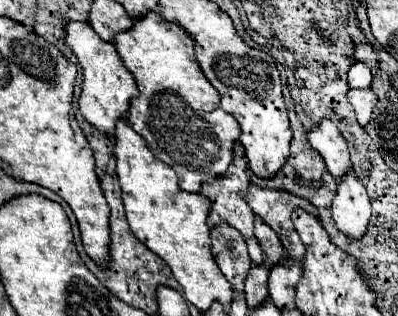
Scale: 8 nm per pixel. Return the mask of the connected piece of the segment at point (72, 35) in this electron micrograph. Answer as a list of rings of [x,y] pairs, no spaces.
[[[65,22],[65,44],[73,50],[83,68],[83,84],[79,96],[79,110],[83,118],[91,122],[99,132],[113,134],[117,120],[123,118],[129,108],[131,96],[137,94],[135,78],[131,76],[131,72],[127,72],[127,66],[123,64],[115,46],[111,42],[101,40],[93,32],[89,22]]]

